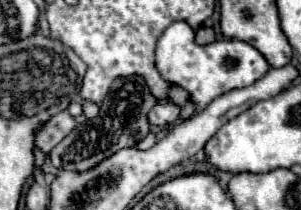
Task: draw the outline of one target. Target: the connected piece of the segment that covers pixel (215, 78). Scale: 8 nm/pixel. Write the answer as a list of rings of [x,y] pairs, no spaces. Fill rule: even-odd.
[[[176,20],[158,38],[156,68],[168,84],[184,88],[190,94],[190,100],[196,104],[196,108],[202,110],[214,98],[260,80],[270,70],[270,64],[254,46],[242,40],[216,40],[212,44],[200,46],[196,44],[196,30],[190,28],[190,24]]]

